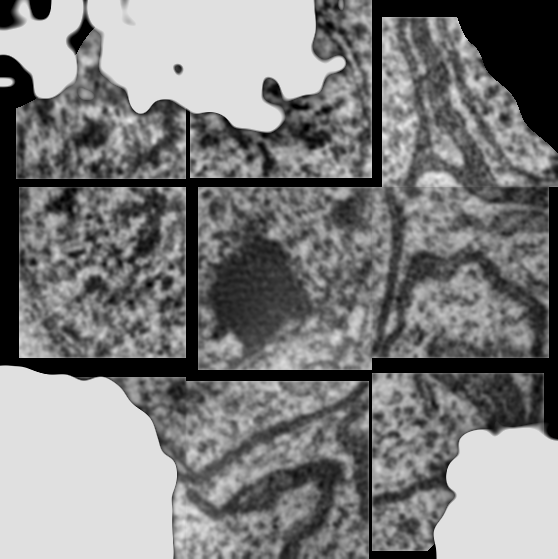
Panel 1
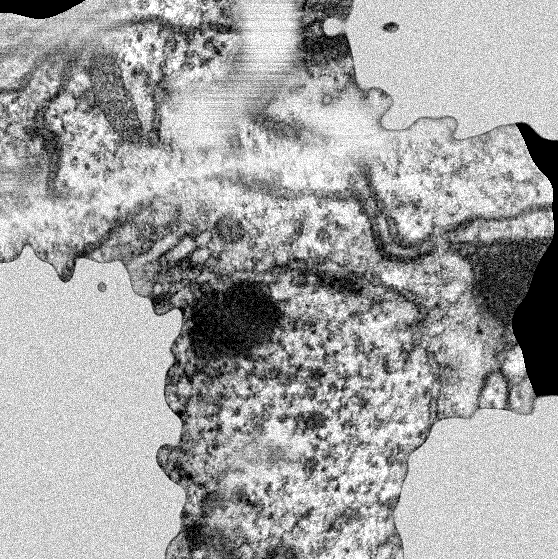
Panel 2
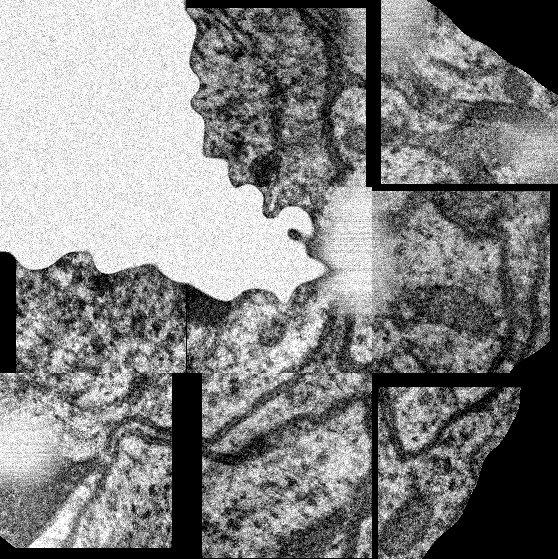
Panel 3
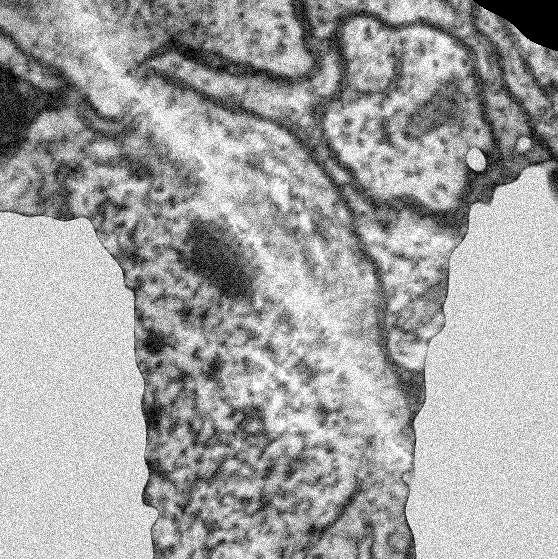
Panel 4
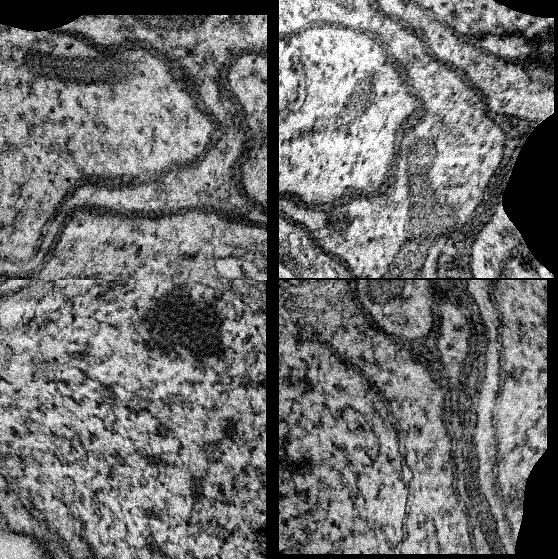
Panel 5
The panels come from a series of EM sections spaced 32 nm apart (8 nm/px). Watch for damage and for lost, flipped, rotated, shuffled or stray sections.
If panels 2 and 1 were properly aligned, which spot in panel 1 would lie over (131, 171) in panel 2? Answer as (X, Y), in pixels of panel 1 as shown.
(430, 326)

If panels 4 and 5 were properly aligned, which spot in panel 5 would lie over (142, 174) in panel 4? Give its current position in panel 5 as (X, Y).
(65, 281)

